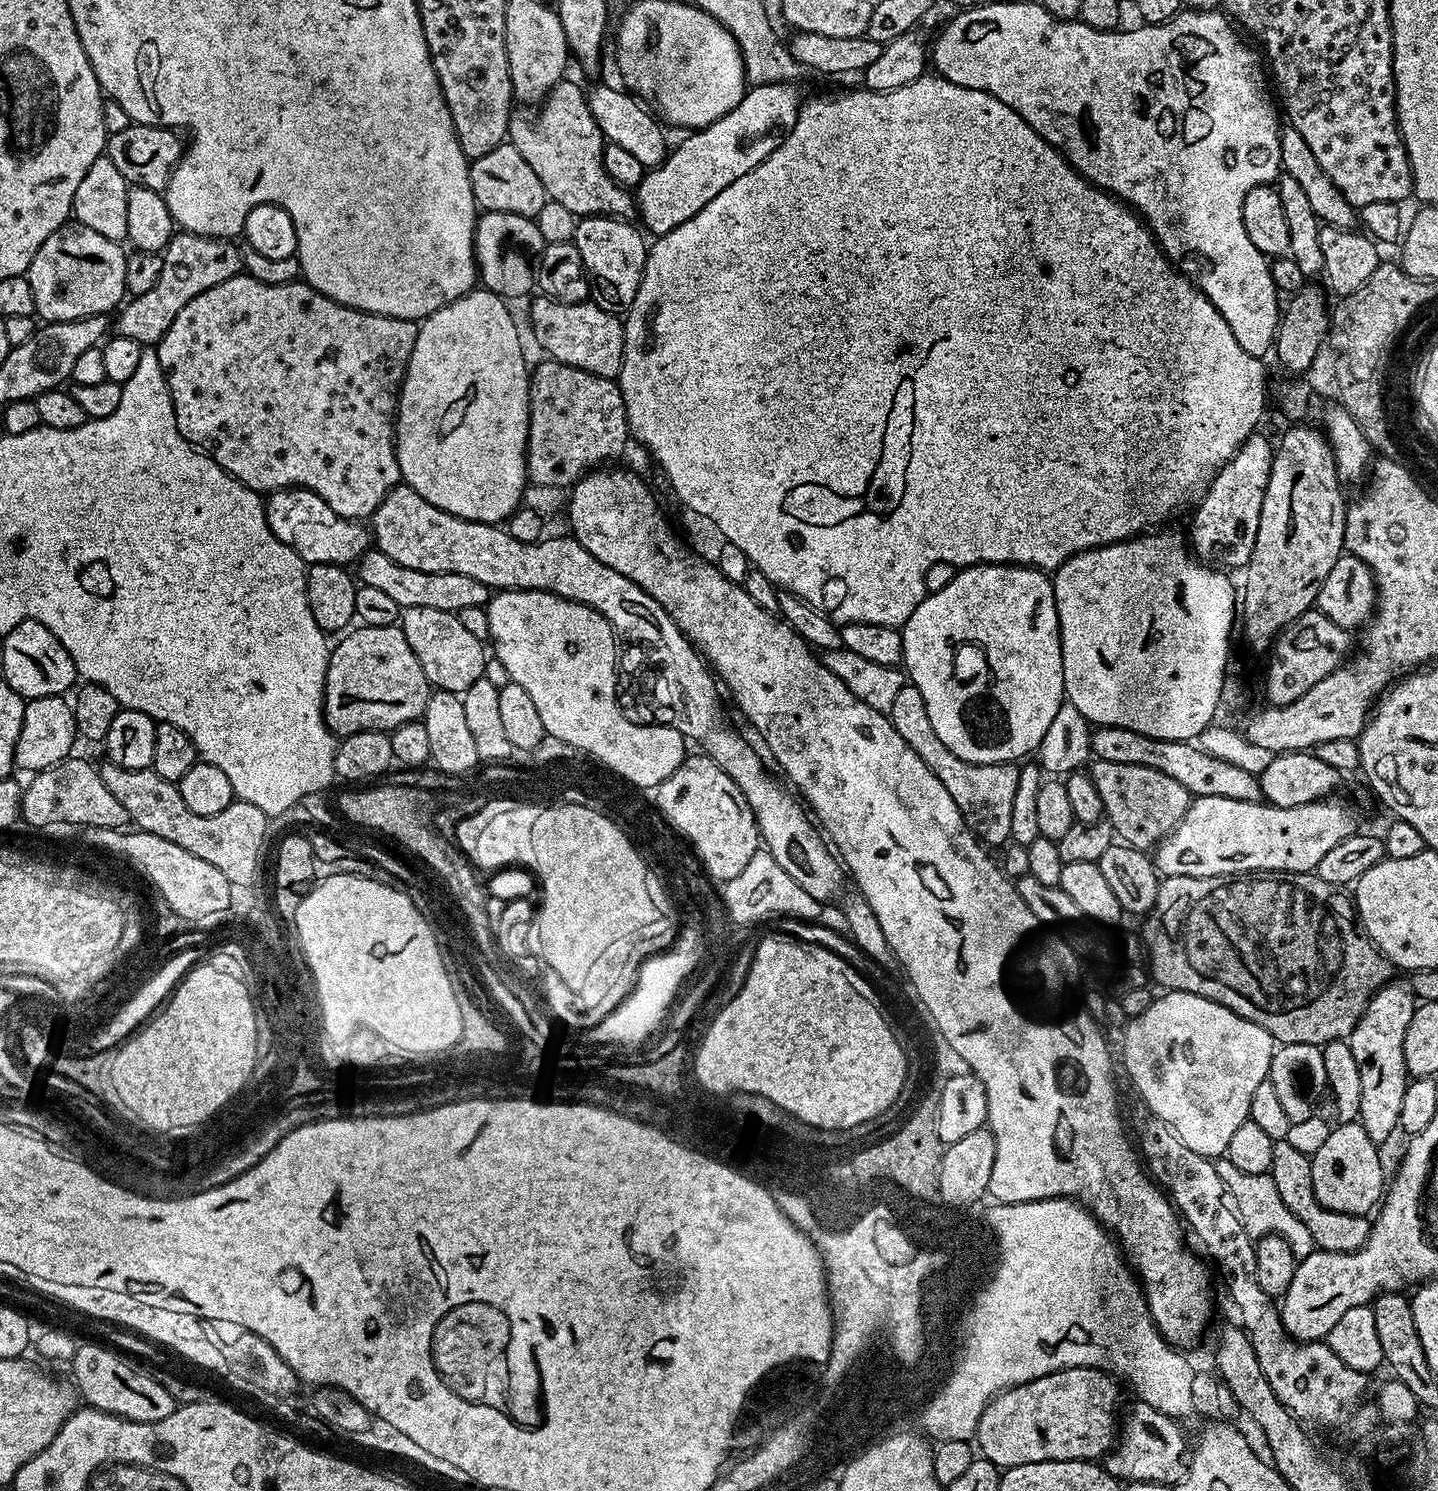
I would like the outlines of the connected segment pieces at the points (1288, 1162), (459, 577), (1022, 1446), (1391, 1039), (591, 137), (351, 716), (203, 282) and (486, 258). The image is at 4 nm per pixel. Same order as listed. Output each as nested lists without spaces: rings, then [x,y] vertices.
[[[1277,1140],[1272,1145],[1271,1166],[1268,1172],[1276,1184],[1285,1208],[1302,1220],[1310,1231],[1315,1247],[1325,1252],[1348,1253],[1356,1252],[1368,1241],[1371,1221],[1365,1215],[1342,1214],[1318,1203],[1313,1190],[1313,1170],[1309,1155],[1298,1152],[1286,1140]]]
[[[369,550],[358,561],[358,580],[360,584],[374,586],[384,591],[389,598],[394,598],[403,610],[414,606],[430,606],[430,610],[446,610],[459,614],[466,606],[485,607],[490,599],[490,590],[478,578],[470,578],[466,574],[450,574],[449,572],[423,572],[410,570],[410,566],[402,566],[394,562],[394,558],[386,558],[379,550]]]
[[[1063,1368],[1061,1372],[1008,1388],[984,1406],[974,1437],[979,1455],[1001,1470],[1047,1460],[1099,1461],[1112,1451],[1118,1439],[1116,1403],[1120,1400],[1120,1392],[1116,1387],[1117,1381],[1097,1368]]]
[[[1389,982],[1372,996],[1366,1006],[1362,1018],[1354,1026],[1354,1030],[1346,1039],[1354,1050],[1354,1058],[1358,1061],[1358,1075],[1362,1078],[1362,1106],[1358,1123],[1377,1142],[1388,1140],[1400,1126],[1402,1114],[1402,1098],[1406,1095],[1409,1082],[1406,1070],[1406,1026],[1410,1026],[1410,1018],[1414,1018],[1414,1010],[1418,1003],[1413,989],[1404,984]]]
[[[565,78],[548,91],[547,96],[544,97],[542,103],[539,105],[536,117],[531,120],[528,116],[520,116],[520,114],[513,115],[511,122],[508,124],[508,139],[507,143],[514,146],[514,150],[518,150],[518,154],[522,154],[522,158],[526,158],[526,163],[529,164],[530,170],[534,170],[534,174],[538,174],[538,182],[542,182],[544,187],[545,197],[554,202],[559,202],[561,206],[566,206],[566,210],[570,210],[570,214],[574,214],[577,218],[583,218],[585,216],[614,216],[617,218],[628,218],[637,211],[636,202],[633,193],[627,188],[618,186],[614,182],[614,178],[610,178],[610,174],[606,174],[606,166],[604,165],[604,146],[605,138],[602,134],[602,130],[598,130],[598,122],[594,122],[594,114],[590,114],[590,106],[588,105],[588,98],[585,89],[580,89],[571,78]]]
[[[396,624],[390,626],[360,626],[357,632],[349,631],[343,637],[344,641],[340,645],[331,649],[328,657],[328,669],[326,670],[326,682],[324,683],[324,719],[333,733],[340,732],[341,737],[353,736],[359,732],[386,732],[391,733],[393,728],[408,724],[412,720],[423,717],[428,698],[430,695],[430,685],[418,658],[414,658],[414,650],[410,650],[410,642],[406,642],[406,634]]]
[[[177,231],[170,243],[164,247],[162,274],[158,274],[154,290],[146,290],[146,294],[131,297],[119,309],[120,317],[114,320],[115,335],[134,338],[134,342],[145,346],[159,344],[166,330],[170,330],[170,322],[178,318],[186,302],[198,298],[198,294],[210,290],[210,286],[218,286],[218,282],[226,282],[241,275],[242,252],[239,247],[236,249],[232,244],[235,243],[228,238],[199,236],[193,232]]]
[[[481,211],[476,218],[476,233],[472,235],[472,250],[476,254],[476,267],[478,269],[478,280],[487,291],[501,296],[505,302],[520,300],[528,291],[536,288],[536,273],[533,261],[528,261],[528,256],[520,248],[529,248],[532,254],[539,253],[545,245],[542,238],[542,230],[538,230],[535,219],[522,214],[506,214],[505,212]]]

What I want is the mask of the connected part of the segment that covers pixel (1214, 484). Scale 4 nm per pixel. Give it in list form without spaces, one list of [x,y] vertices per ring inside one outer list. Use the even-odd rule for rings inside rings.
[[[1260,430],[1253,432],[1250,438],[1246,438],[1246,442],[1242,442],[1242,446],[1238,446],[1234,458],[1230,458],[1230,462],[1226,462],[1216,471],[1216,477],[1208,483],[1208,488],[1195,505],[1195,508],[1197,508],[1196,513],[1192,516],[1192,540],[1190,536],[1190,548],[1194,553],[1195,559],[1209,566],[1215,566],[1221,570],[1233,570],[1232,568],[1243,569],[1250,562],[1250,554],[1254,554],[1254,541],[1258,538],[1258,522],[1262,518],[1262,498],[1266,498],[1266,482],[1270,482],[1270,470],[1272,469],[1272,458],[1274,455],[1273,441],[1268,441],[1262,433],[1263,431]]]

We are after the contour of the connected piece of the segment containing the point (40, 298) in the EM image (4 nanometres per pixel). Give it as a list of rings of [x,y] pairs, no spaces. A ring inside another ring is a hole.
[[[72,222],[58,229],[34,254],[27,278],[34,290],[36,316],[44,322],[81,320],[87,316],[102,316],[121,307],[126,296],[125,249],[117,241],[102,238],[90,226]]]

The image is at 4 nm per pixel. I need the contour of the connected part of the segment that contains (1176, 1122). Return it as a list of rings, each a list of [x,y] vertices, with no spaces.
[[[1173,992],[1157,995],[1142,1014],[1131,1017],[1122,1032],[1124,1037],[1124,1068],[1141,1096],[1143,1107],[1162,1118],[1194,1154],[1220,1158],[1230,1146],[1230,1137],[1248,1119],[1250,1098],[1254,1090],[1268,1079],[1272,1054],[1278,1045],[1270,1033],[1254,1022],[1234,1014],[1218,1002],[1210,1002],[1198,994]]]

